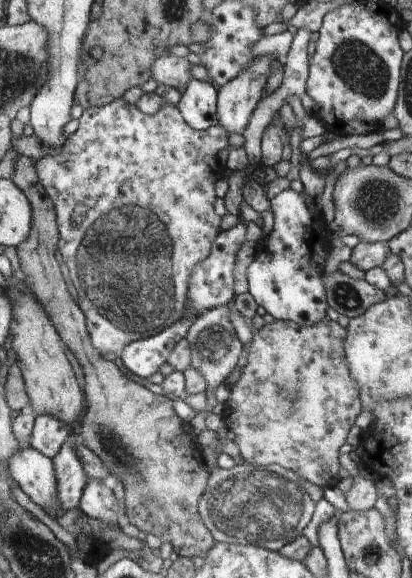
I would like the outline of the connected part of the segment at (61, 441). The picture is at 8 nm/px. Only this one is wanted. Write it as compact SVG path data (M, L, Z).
M38 414L30 445L53 459L63 449L74 430L53 414Z

